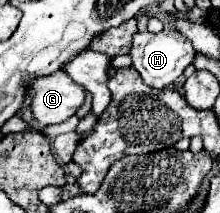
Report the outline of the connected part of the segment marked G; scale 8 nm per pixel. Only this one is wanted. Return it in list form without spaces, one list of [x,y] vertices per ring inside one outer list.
[[[62,71],[42,75],[28,83],[32,117],[42,123],[62,123],[84,103],[84,89]]]

